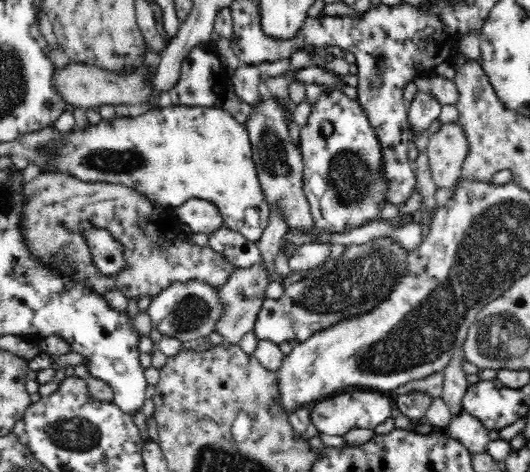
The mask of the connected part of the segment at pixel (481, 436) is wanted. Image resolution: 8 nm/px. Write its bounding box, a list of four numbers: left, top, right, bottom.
[445,409,491,454]

